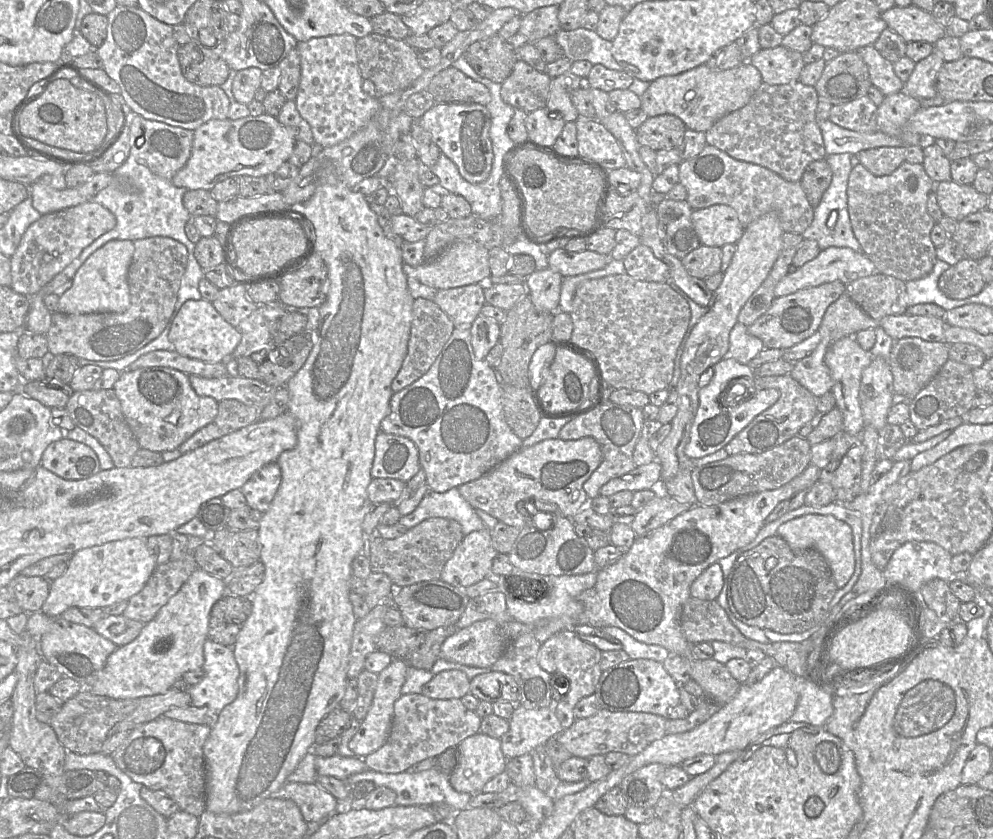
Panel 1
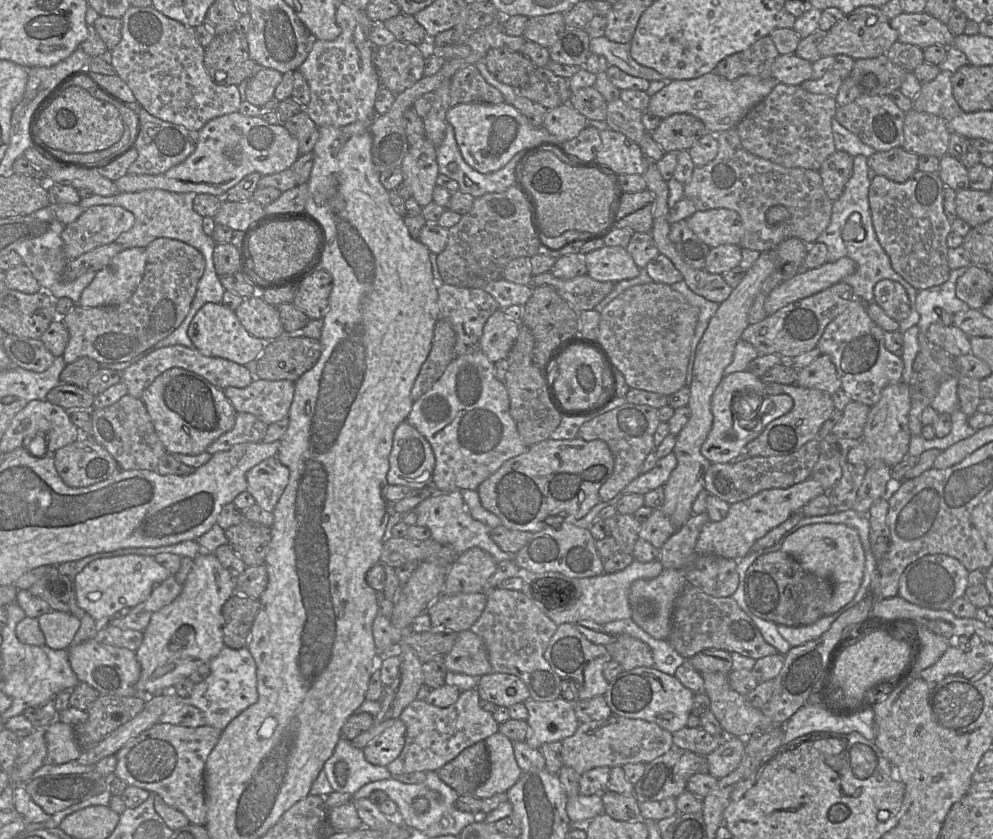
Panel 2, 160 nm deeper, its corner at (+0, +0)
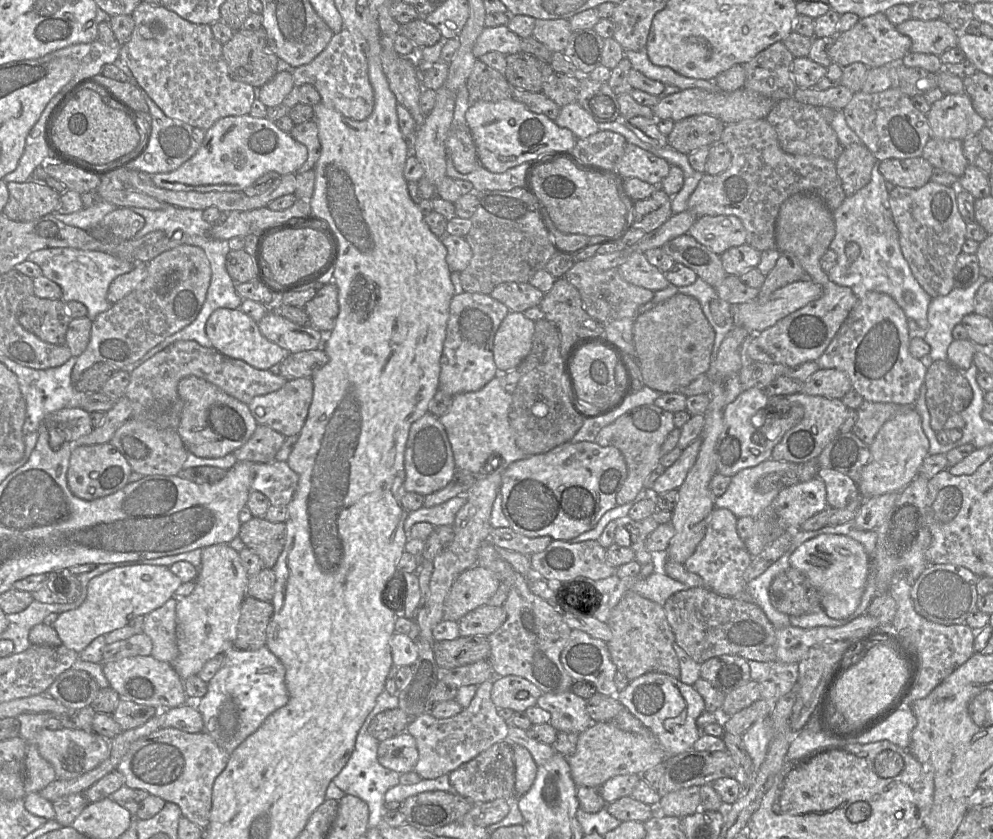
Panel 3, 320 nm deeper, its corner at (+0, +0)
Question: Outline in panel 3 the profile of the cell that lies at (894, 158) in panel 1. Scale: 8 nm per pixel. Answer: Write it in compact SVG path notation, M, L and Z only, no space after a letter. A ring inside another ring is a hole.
M922 156L889 158L877 162L878 170L891 186L919 188L931 181L933 166Z

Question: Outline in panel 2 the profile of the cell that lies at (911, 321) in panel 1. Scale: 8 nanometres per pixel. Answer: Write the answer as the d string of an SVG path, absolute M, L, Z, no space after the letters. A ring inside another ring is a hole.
M931 324L926 337L931 344L942 348L954 358L972 354L970 337L954 325Z

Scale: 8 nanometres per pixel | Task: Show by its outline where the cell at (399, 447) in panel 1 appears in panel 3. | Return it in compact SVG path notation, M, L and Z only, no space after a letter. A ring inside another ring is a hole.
M425 413L411 424L404 453L404 469L406 492L423 496L446 487L455 474L453 451L446 430L432 413Z

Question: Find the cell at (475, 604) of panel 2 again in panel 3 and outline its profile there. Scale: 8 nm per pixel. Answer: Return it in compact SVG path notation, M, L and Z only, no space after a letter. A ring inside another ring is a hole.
M486 604L467 613L458 621L461 636L489 636L506 620L503 607Z

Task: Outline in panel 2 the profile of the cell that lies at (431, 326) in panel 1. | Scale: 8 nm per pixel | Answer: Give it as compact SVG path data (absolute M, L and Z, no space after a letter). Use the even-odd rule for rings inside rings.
M440 318L434 327L431 350L422 364L411 389L413 401L419 399L442 376L455 358L456 334L450 323Z

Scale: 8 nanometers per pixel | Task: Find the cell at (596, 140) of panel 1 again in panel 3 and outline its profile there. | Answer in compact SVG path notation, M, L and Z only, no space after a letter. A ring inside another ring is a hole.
M627 143L616 170L628 178L638 178L651 185L658 185L668 175L671 164L631 143Z

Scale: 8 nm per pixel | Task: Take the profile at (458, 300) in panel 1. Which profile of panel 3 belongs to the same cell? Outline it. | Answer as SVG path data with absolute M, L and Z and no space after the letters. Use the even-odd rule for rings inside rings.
M455 294L449 306L443 350L440 358L439 390L450 396L483 388L500 373L493 358L495 334L509 309L488 294Z

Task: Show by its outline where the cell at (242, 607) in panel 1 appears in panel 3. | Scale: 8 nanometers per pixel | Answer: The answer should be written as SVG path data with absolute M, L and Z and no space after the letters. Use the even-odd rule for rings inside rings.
M246 596L240 607L240 616L234 630L233 648L253 651L266 645L267 627L273 615L273 605Z

